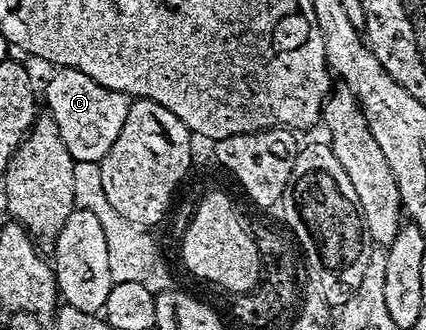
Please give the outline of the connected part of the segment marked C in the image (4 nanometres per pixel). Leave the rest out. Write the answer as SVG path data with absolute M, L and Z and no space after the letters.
M59 67L46 84L46 100L50 103L49 115L60 126L60 138L64 138L64 146L75 161L92 162L96 154L105 154L116 142L124 115L123 93L100 86L80 70Z

